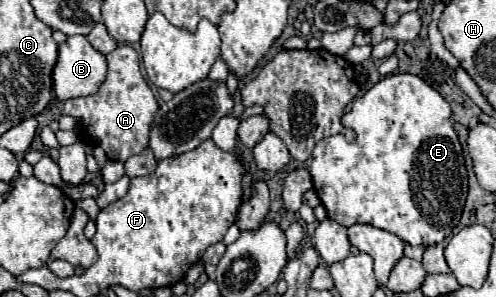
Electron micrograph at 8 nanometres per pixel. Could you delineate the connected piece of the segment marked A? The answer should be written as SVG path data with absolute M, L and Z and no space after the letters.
M121 45L107 55L109 73L97 93L89 97L69 99L63 105L63 115L73 115L81 123L87 143L99 143L109 159L127 161L149 145L149 129L159 109L153 91L139 69L139 57L131 45Z

